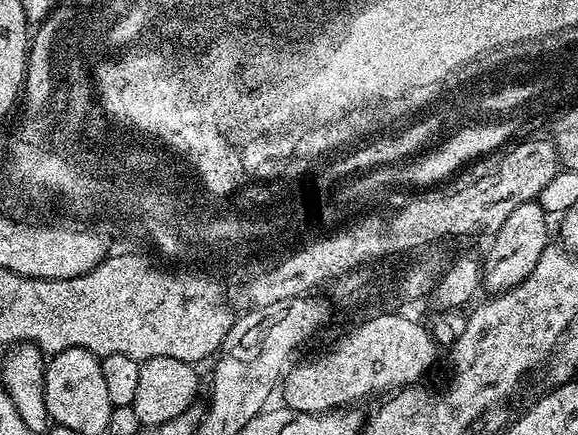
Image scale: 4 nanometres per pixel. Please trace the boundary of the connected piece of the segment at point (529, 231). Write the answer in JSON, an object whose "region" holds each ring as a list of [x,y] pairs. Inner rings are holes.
{"region":[[[537,201],[517,205],[517,209],[513,209],[513,213],[505,217],[505,225],[501,225],[501,229],[497,229],[490,236],[491,244],[487,247],[487,256],[482,256],[481,259],[481,287],[484,292],[507,291],[533,271],[533,265],[537,265],[541,253],[549,245],[547,221],[549,215]]]}

